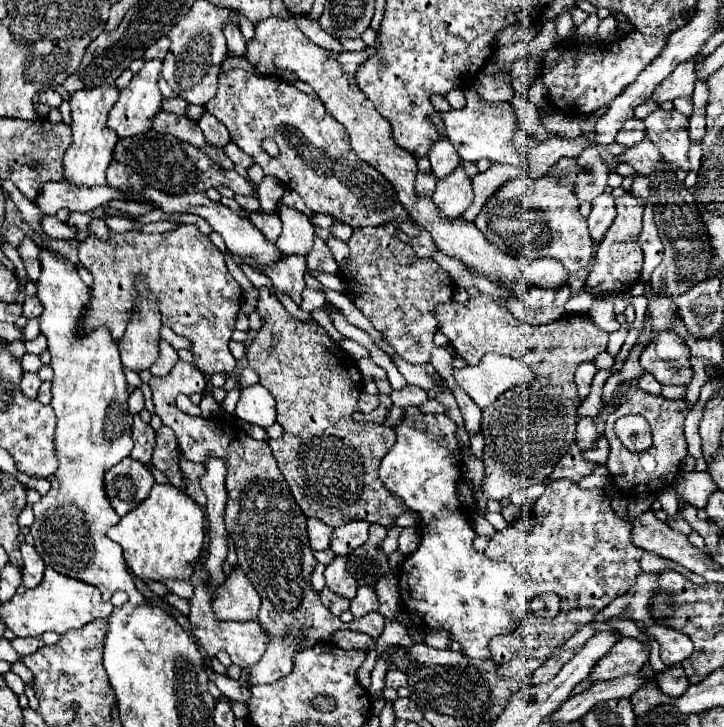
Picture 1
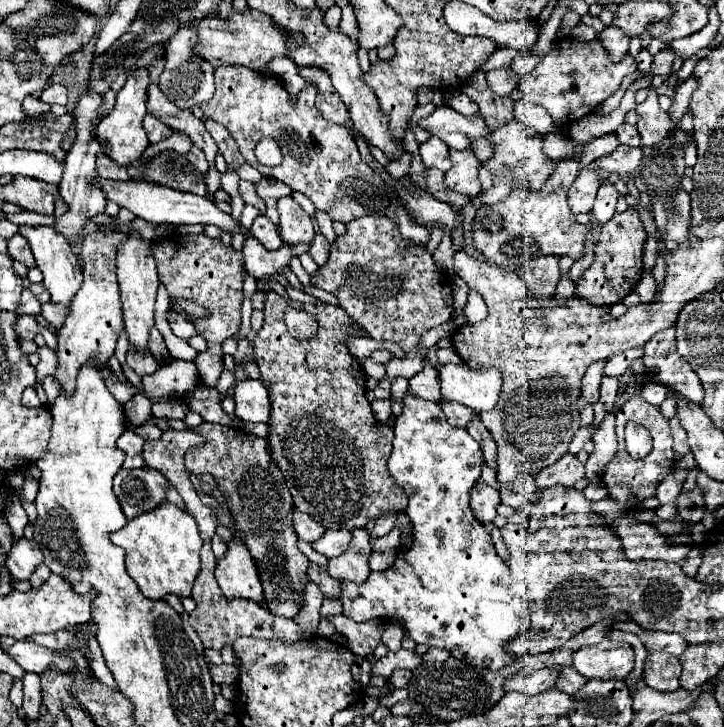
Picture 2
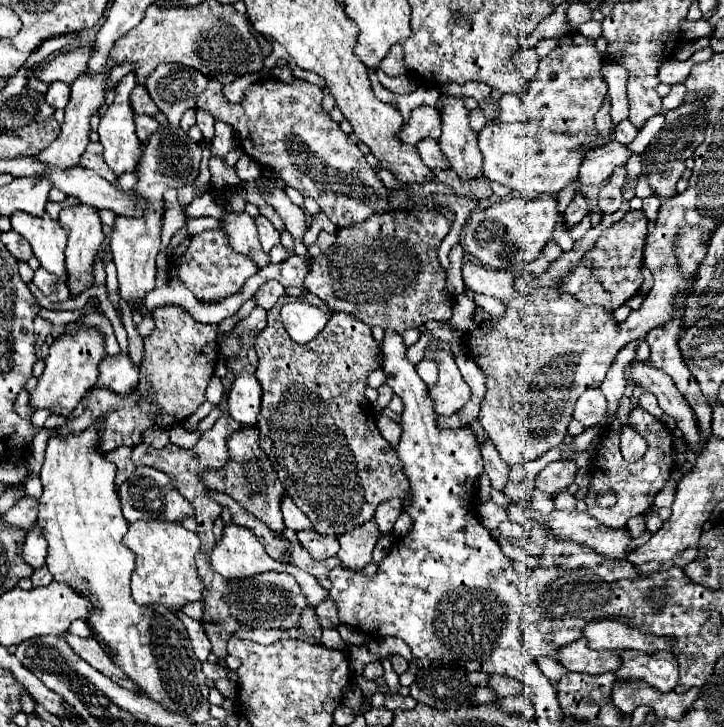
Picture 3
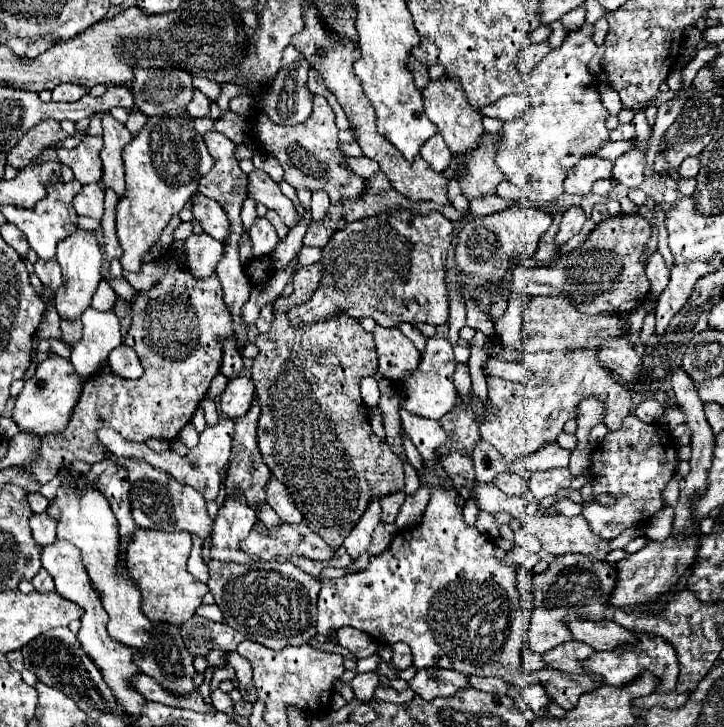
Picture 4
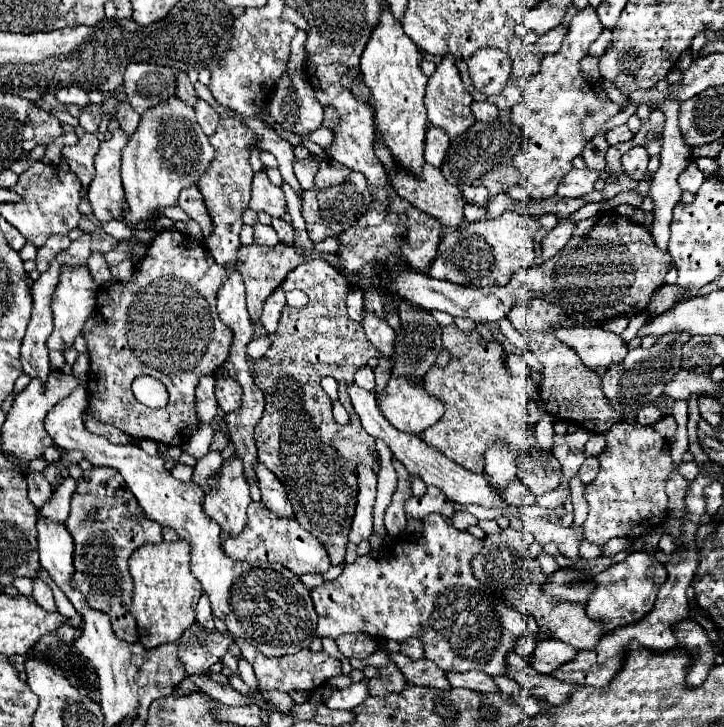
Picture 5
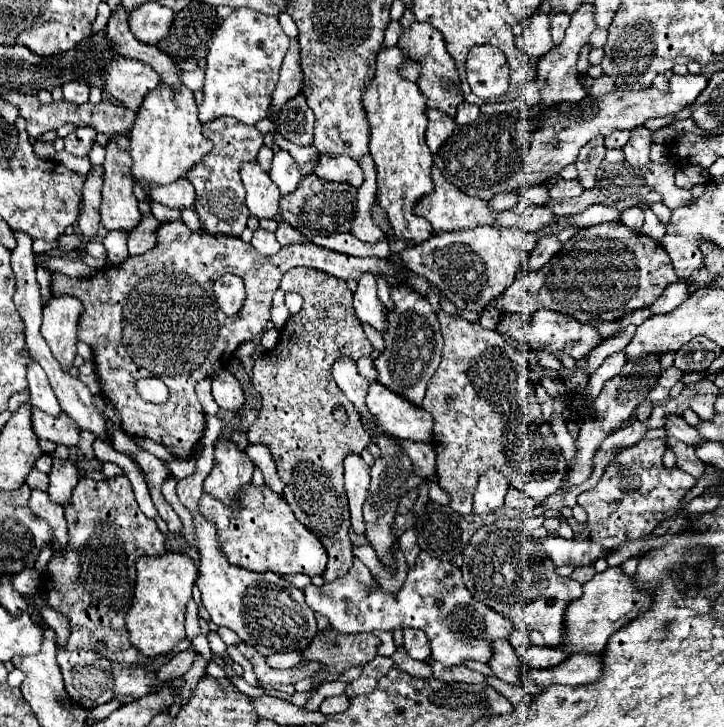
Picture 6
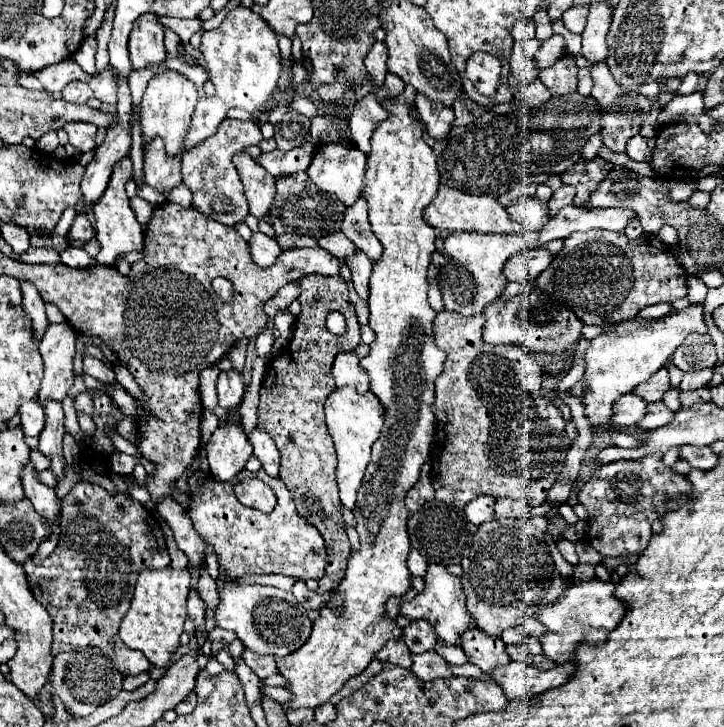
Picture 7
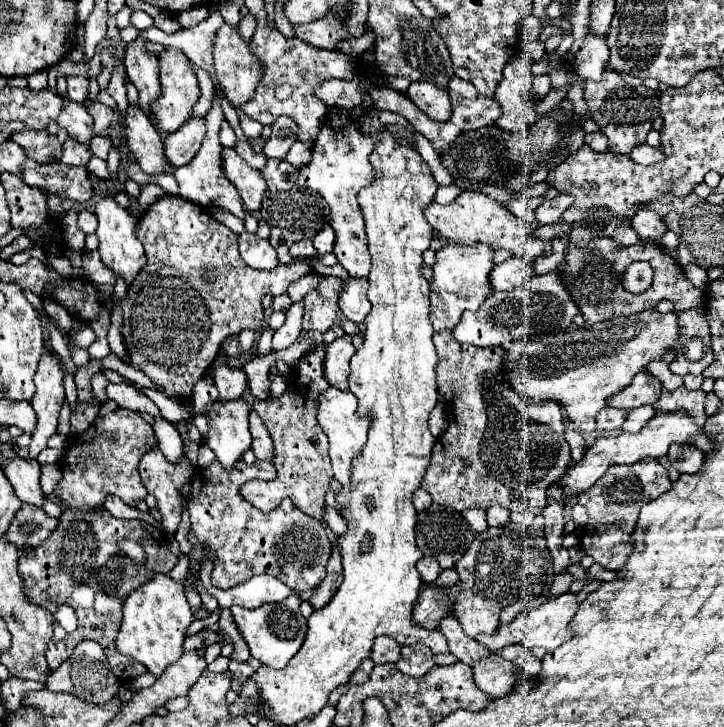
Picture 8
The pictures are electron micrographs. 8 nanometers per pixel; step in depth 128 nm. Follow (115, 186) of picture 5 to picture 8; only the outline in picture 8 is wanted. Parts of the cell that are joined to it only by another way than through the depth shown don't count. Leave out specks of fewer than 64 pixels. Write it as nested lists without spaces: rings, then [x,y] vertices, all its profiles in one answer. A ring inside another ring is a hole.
[[[102,198],[96,204],[96,216],[98,216],[96,236],[100,240],[100,246],[98,246],[100,260],[104,262],[106,268],[110,268],[116,274],[116,278],[124,278],[126,284],[132,284],[132,280],[146,268],[144,248],[134,236],[134,228],[136,228],[138,220],[134,216],[130,216],[126,208],[118,206],[114,202],[114,198]]]

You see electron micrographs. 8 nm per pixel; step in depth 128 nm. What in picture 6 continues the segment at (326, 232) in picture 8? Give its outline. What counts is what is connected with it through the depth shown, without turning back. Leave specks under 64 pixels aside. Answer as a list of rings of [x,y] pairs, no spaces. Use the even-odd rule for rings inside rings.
[[[336,234],[336,236],[314,236],[312,242],[316,246],[340,252],[340,254],[348,254],[348,256],[378,256],[378,258],[388,258],[390,250],[388,250],[388,242],[376,242],[376,244],[366,244],[358,238],[354,238],[352,234]]]

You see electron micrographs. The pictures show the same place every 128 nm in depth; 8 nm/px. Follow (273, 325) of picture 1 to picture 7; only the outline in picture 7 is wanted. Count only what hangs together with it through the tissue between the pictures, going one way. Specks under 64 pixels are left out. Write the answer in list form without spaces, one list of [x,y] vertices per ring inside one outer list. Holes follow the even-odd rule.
[[[304,276],[296,280],[300,284],[298,302],[302,306],[300,316],[294,322],[292,338],[280,352],[278,360],[270,362],[268,374],[260,388],[258,404],[258,428],[264,428],[276,442],[282,462],[280,478],[294,496],[300,516],[310,520],[326,540],[328,564],[326,574],[320,580],[316,592],[324,594],[336,588],[340,576],[344,576],[344,564],[348,558],[350,542],[344,532],[344,520],[340,512],[338,484],[336,484],[336,452],[332,436],[324,422],[324,400],[336,388],[330,374],[332,360],[338,352],[350,352],[360,344],[360,324],[354,308],[348,304],[348,290],[342,276]],[[328,306],[328,312],[322,312]],[[338,310],[344,314],[348,330],[344,336],[334,336],[326,328],[326,316]]]

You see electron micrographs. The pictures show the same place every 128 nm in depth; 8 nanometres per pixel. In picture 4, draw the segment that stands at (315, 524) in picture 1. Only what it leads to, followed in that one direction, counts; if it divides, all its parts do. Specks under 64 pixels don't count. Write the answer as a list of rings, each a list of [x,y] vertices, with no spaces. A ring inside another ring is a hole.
[[[270,476],[270,480],[266,482],[266,502],[274,508],[274,512],[280,516],[282,522],[288,522],[288,524],[302,522],[302,516],[296,504],[292,502],[286,486],[280,480],[276,480],[274,476]]]

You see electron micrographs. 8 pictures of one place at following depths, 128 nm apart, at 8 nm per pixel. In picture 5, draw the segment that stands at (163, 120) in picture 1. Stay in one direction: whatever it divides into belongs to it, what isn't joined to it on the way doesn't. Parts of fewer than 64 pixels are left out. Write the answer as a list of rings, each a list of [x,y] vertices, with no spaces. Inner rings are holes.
[[[120,100],[120,102],[118,102],[118,108],[116,108],[116,112],[114,112],[114,120],[120,124],[120,128],[122,128],[128,136],[132,136],[132,132],[134,132],[136,126],[138,126],[140,116],[138,116],[138,112],[132,110],[132,106],[130,106],[126,100]]]

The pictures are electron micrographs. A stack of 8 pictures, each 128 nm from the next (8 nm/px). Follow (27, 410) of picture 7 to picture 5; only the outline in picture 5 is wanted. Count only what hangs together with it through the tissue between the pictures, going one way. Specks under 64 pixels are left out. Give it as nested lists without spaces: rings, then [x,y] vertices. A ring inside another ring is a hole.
[[[78,386],[46,414],[44,430],[54,444],[64,450],[76,448],[84,452],[86,460],[94,466],[116,468],[124,476],[146,516],[162,526],[168,524],[192,546],[192,574],[204,588],[212,614],[226,622],[234,638],[248,640],[258,646],[264,656],[286,656],[308,648],[316,636],[318,616],[310,600],[310,590],[300,582],[300,578],[286,568],[280,568],[280,564],[244,564],[230,560],[222,550],[220,524],[216,524],[216,520],[212,520],[202,508],[204,490],[194,482],[180,482],[172,478],[172,474],[164,470],[164,460],[160,456],[150,456],[140,446],[110,444],[106,438],[88,432],[82,424],[82,412],[86,408],[86,388]]]

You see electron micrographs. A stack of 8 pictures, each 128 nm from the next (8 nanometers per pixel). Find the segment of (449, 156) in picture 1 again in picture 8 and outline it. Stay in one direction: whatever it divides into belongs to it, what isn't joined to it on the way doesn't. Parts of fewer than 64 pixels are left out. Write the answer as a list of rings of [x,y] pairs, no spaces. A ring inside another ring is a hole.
[[[426,80],[420,82],[412,82],[406,90],[406,94],[410,96],[412,102],[416,102],[416,106],[426,112],[428,116],[432,116],[434,120],[448,120],[452,106],[450,106],[450,98],[448,92],[438,88],[436,84],[430,84]]]

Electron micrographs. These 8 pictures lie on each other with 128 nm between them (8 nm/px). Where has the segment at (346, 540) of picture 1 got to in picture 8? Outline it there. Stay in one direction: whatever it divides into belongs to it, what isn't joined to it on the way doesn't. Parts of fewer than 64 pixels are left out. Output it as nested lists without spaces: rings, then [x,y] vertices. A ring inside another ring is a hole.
[[[214,460],[206,468],[196,470],[188,496],[188,514],[198,540],[218,554],[210,576],[212,586],[230,590],[254,574],[270,574],[296,594],[302,594],[324,580],[332,542],[322,522],[304,514],[290,498],[284,498],[272,512],[262,512],[240,496],[240,486],[244,482],[274,478],[276,468],[266,460],[256,460],[252,466],[238,460],[230,470],[224,470],[222,464]]]

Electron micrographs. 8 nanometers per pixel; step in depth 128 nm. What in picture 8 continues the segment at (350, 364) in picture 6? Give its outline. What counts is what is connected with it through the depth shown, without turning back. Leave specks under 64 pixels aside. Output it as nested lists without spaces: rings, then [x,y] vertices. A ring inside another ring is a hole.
[[[344,334],[326,346],[324,354],[324,376],[330,386],[340,390],[348,390],[348,376],[350,376],[350,358],[354,356],[356,348],[350,342],[350,336]]]

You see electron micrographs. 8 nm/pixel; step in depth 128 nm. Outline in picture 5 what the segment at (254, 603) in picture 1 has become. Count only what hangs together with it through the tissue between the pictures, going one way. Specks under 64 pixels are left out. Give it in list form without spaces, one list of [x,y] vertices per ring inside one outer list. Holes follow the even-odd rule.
[[[238,456],[226,460],[216,472],[218,486],[206,492],[204,510],[222,526],[222,540],[242,532],[246,508],[252,502],[242,460]]]

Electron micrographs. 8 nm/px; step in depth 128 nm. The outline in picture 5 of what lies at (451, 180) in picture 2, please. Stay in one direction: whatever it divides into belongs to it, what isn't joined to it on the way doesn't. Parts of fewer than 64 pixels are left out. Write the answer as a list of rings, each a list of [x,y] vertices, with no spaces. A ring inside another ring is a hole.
[[[450,54],[442,56],[442,62],[436,66],[434,74],[428,78],[428,88],[426,88],[426,98],[424,98],[426,110],[428,110],[428,122],[442,128],[450,138],[460,136],[460,132],[466,132],[474,124],[474,116],[470,112],[472,96],[464,90],[464,84],[460,80],[456,62]]]

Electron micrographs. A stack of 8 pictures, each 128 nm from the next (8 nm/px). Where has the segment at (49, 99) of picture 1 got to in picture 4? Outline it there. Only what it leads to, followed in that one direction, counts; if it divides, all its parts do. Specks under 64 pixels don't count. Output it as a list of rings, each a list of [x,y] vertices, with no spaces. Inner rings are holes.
[[[58,84],[52,90],[54,102],[76,102],[86,94],[86,88],[80,88],[78,84]]]

